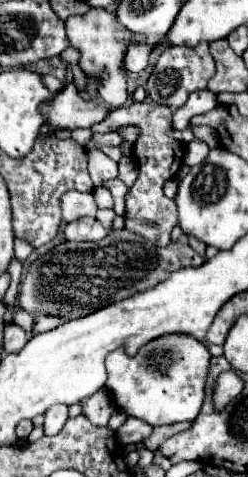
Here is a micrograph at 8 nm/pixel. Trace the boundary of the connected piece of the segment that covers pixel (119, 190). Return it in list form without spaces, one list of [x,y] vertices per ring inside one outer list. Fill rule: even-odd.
[[[111,179],[111,181],[105,183],[105,187],[111,191],[111,195],[115,199],[115,207],[113,207],[115,213],[123,215],[123,211],[125,211],[125,195],[127,195],[129,187],[121,179]]]

